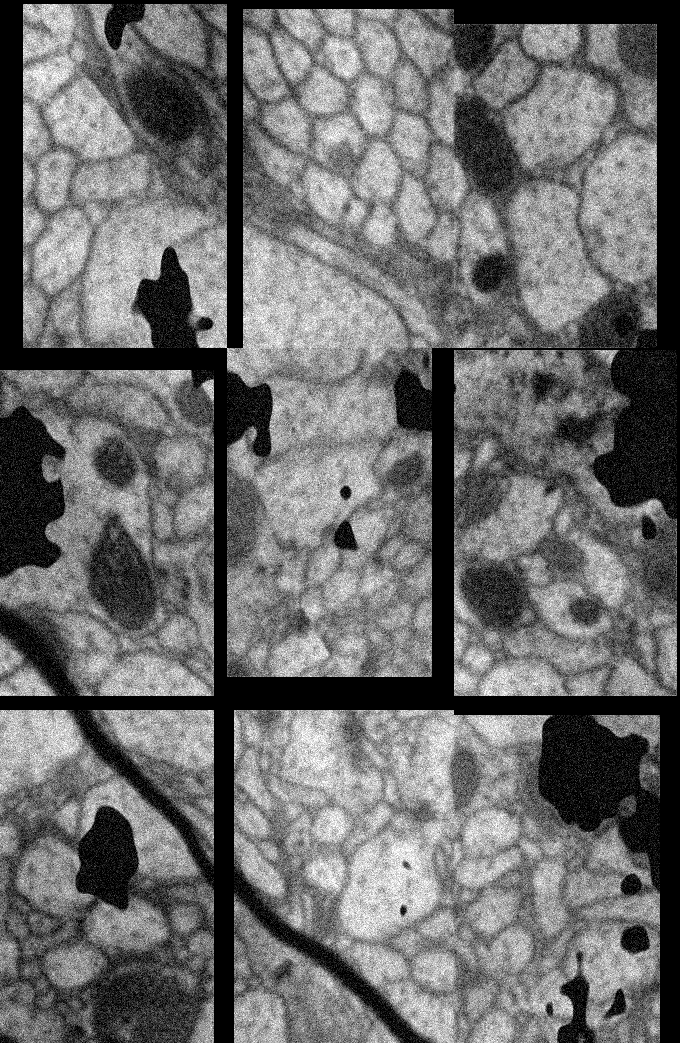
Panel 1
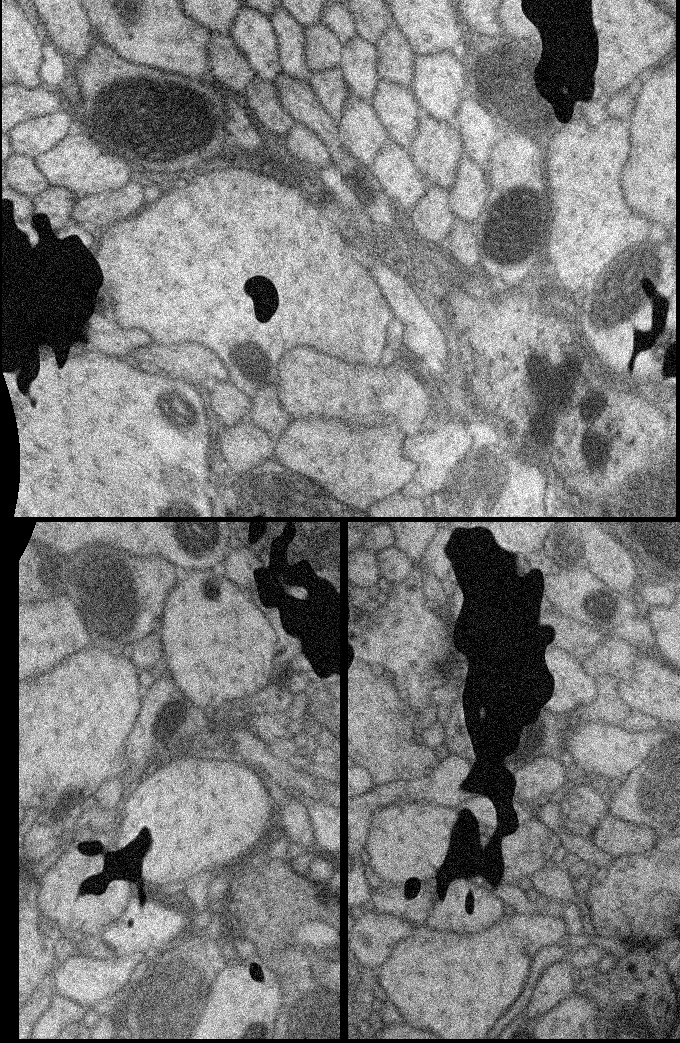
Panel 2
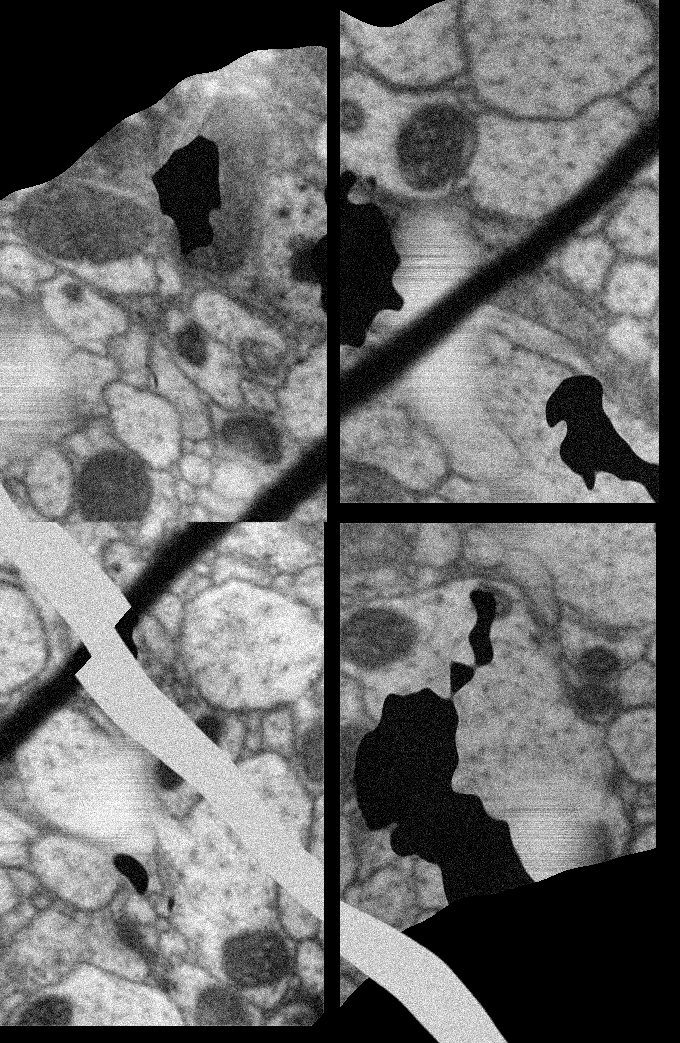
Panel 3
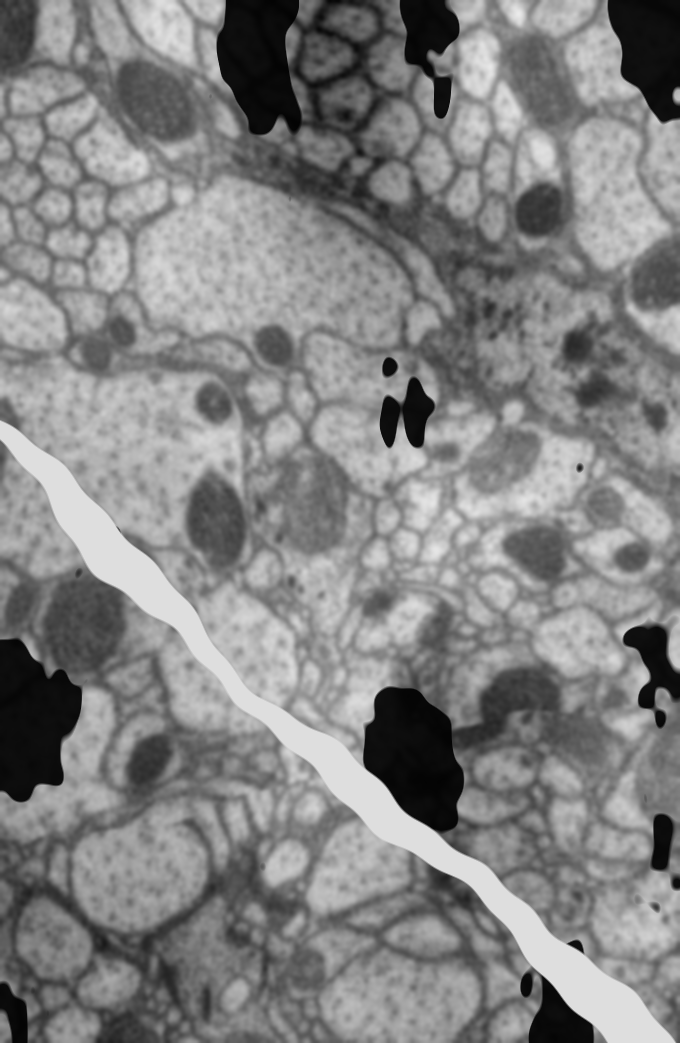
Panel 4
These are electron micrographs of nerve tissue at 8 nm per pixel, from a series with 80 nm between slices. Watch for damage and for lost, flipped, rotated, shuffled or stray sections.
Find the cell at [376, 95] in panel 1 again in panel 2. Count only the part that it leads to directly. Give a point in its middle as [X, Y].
[357, 60]

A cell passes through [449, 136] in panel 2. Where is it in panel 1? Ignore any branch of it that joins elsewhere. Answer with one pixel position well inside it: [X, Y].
[446, 171]

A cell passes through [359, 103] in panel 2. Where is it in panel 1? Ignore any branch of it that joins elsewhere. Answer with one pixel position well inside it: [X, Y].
[376, 180]

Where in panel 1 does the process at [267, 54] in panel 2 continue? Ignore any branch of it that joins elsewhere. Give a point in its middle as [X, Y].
[252, 55]

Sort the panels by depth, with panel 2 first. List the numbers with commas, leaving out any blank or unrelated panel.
2, 3, 4, 1

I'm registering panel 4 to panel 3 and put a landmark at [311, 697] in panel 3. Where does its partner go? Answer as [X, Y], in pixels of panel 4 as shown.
[149, 631]

